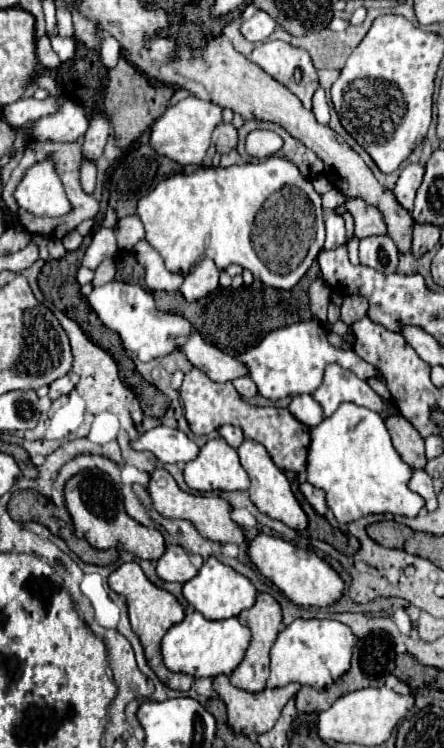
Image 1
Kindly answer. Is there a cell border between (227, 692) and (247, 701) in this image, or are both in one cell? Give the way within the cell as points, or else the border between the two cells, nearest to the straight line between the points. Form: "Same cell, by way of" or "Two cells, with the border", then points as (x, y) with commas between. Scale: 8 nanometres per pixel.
Same cell, by way of (237, 699)

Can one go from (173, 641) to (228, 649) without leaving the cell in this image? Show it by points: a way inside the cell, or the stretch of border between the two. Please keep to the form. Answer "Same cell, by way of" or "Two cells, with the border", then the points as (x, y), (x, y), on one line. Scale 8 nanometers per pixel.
Same cell, by way of (187, 635), (201, 661)

